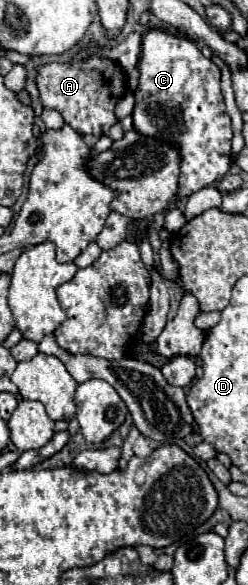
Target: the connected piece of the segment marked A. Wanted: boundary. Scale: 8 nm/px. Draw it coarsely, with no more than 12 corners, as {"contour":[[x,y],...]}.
{"contour":[[89,41],[39,65],[45,109],[77,133],[107,135],[125,69]]}

